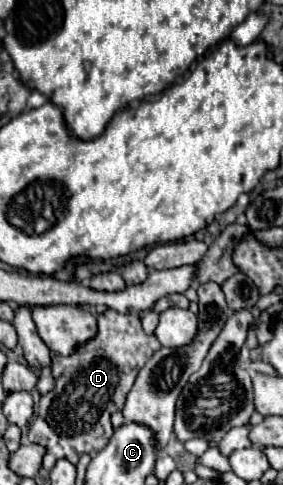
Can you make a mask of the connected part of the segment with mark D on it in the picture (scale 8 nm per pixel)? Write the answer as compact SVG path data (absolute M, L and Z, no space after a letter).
M107 309L105 313L97 315L97 335L93 339L79 345L69 357L55 355L51 359L51 373L53 373L53 379L55 379L55 387L41 397L37 417L29 425L29 431L27 431L27 439L31 443L45 447L43 467L53 467L57 463L57 459L67 459L75 465L79 461L79 455L91 453L91 451L97 453L107 445L107 441L113 433L111 413L123 409L123 401L125 401L127 393L131 391L139 369L143 369L147 359L159 347L161 345L159 345L157 337L147 335L141 329L139 315L133 315L133 313L121 315L121 313L115 313L113 309Z

